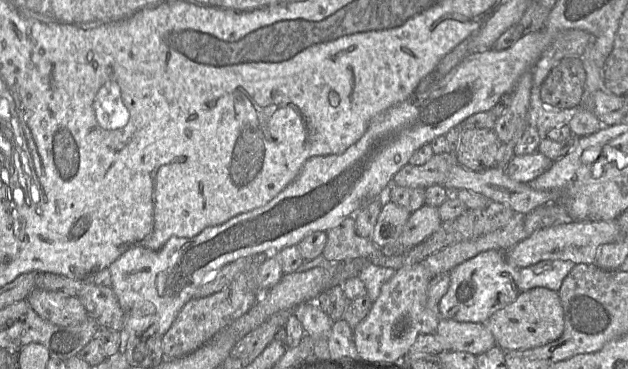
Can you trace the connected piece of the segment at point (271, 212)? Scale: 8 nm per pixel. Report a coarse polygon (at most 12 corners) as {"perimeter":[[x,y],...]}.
{"perimeter":[[557,33],[468,54],[267,204],[109,267],[122,334],[164,336],[241,258],[327,232],[491,111]]}

